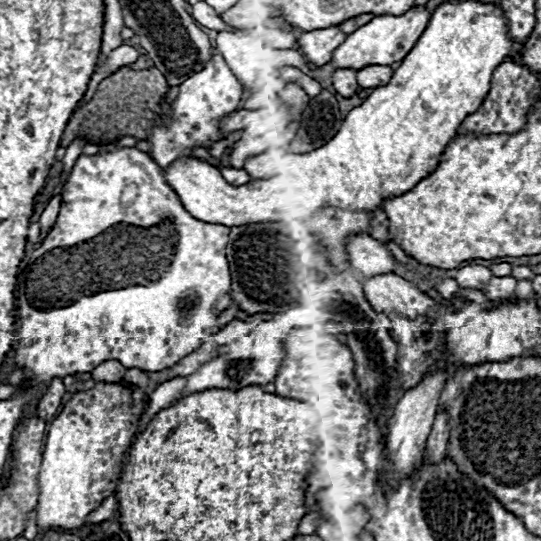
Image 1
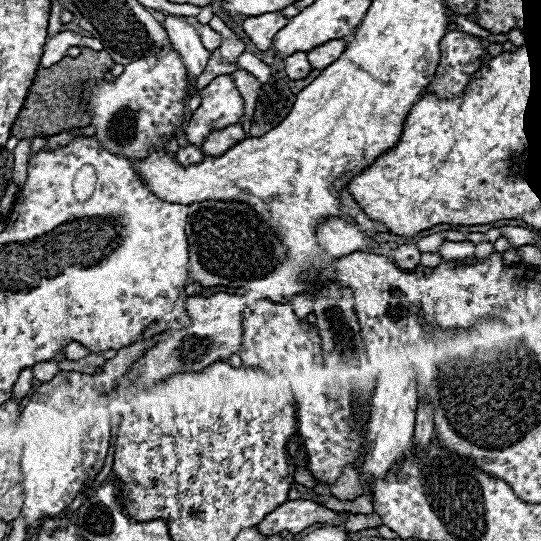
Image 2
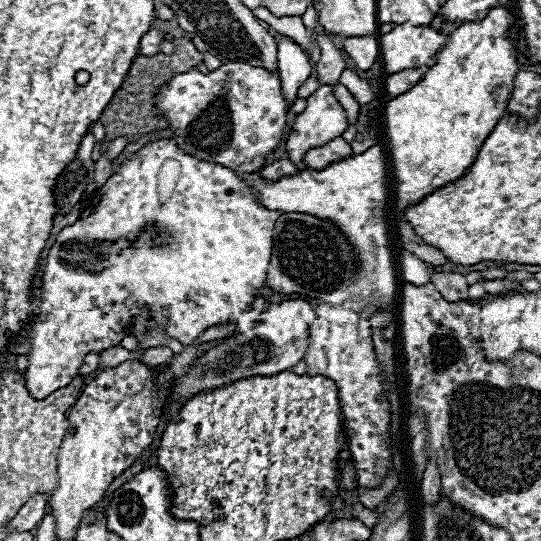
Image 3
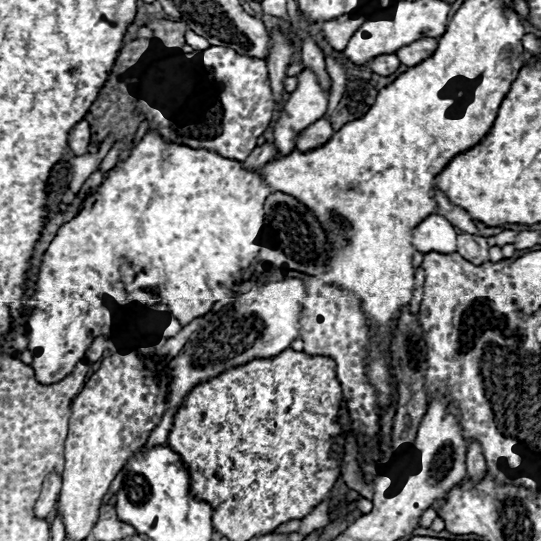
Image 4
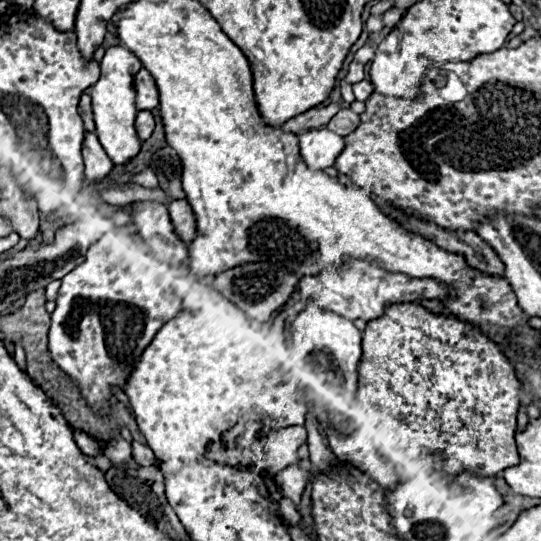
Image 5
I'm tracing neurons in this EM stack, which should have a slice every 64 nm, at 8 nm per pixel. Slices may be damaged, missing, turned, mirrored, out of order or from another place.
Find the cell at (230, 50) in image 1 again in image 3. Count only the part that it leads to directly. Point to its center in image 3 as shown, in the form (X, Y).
(295, 67)

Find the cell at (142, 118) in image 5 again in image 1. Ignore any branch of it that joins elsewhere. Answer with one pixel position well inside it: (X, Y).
(345, 81)

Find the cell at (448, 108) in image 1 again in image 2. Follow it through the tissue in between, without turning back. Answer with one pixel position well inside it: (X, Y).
(356, 111)

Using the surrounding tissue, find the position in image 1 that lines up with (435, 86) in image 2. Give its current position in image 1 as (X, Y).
(482, 117)

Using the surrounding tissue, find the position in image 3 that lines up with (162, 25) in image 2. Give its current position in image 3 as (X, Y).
(265, 29)

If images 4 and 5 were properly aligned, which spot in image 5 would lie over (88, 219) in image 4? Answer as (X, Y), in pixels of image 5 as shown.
(168, 467)

